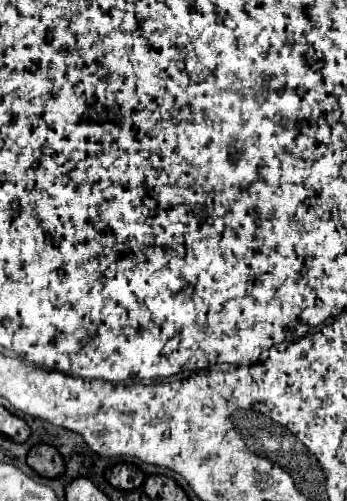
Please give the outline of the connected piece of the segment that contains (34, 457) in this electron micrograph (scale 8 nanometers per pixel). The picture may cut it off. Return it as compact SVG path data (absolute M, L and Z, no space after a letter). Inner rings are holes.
M38 444L28 452L28 466L44 478L58 478L66 470L62 454L48 444Z

